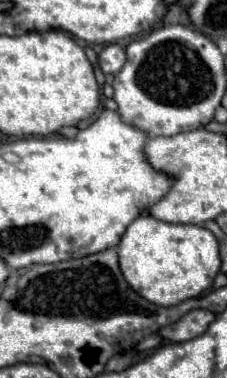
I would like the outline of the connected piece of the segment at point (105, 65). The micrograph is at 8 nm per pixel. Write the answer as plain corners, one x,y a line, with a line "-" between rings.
106,45
100,55
98,55
98,65
102,69
104,75
116,75
122,65
126,63
126,55
124,55
124,49
120,45

